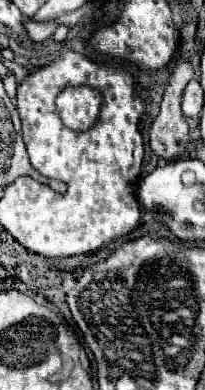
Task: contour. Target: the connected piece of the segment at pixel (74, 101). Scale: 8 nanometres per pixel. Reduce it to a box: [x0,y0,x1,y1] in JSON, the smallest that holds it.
[56,86,102,132]

